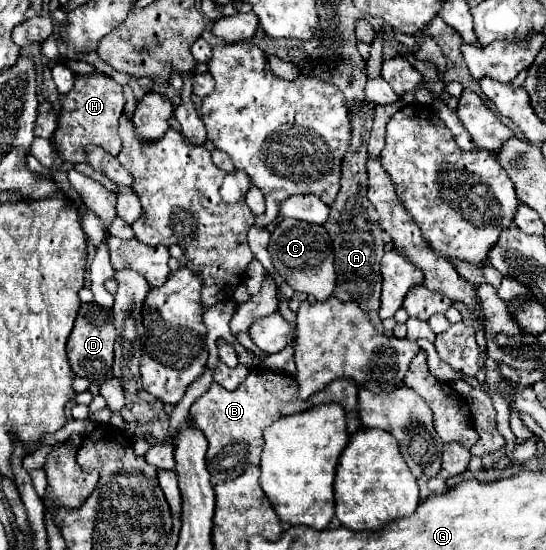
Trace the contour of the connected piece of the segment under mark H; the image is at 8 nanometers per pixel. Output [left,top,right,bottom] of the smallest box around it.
[54,73,124,163]

